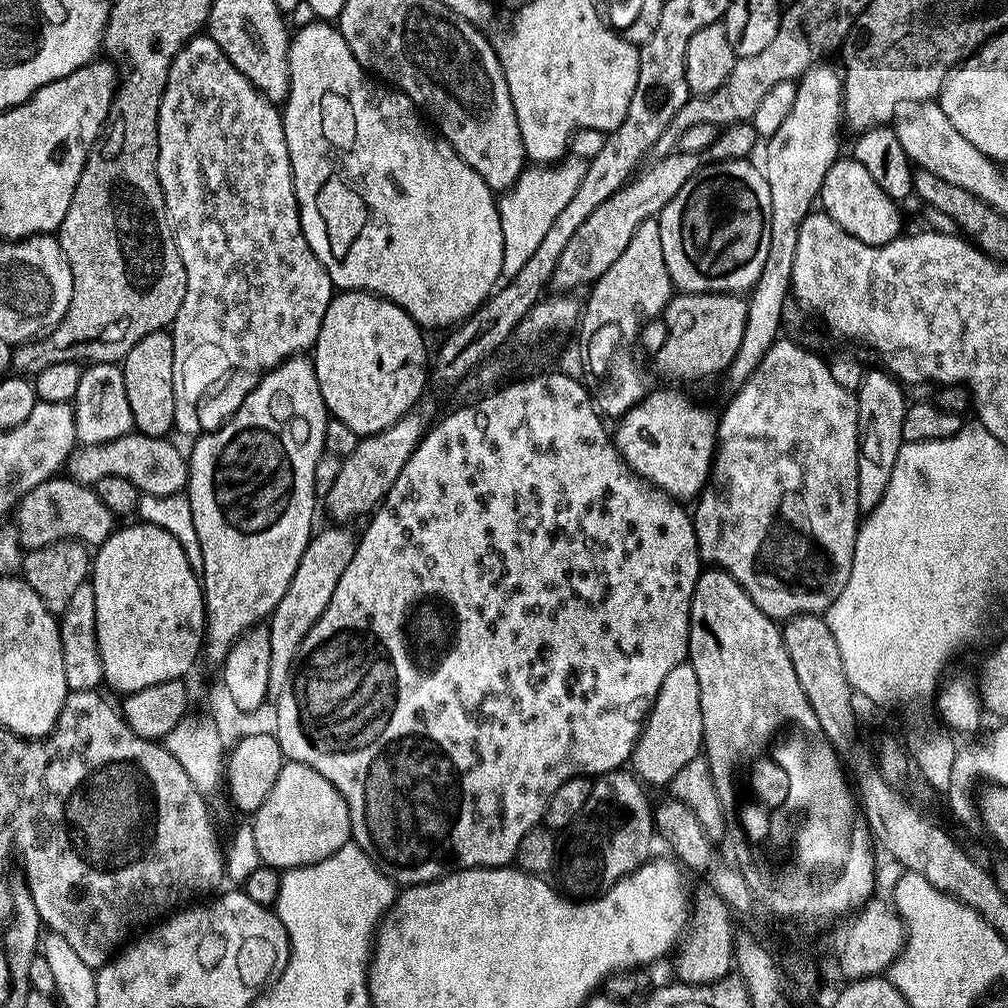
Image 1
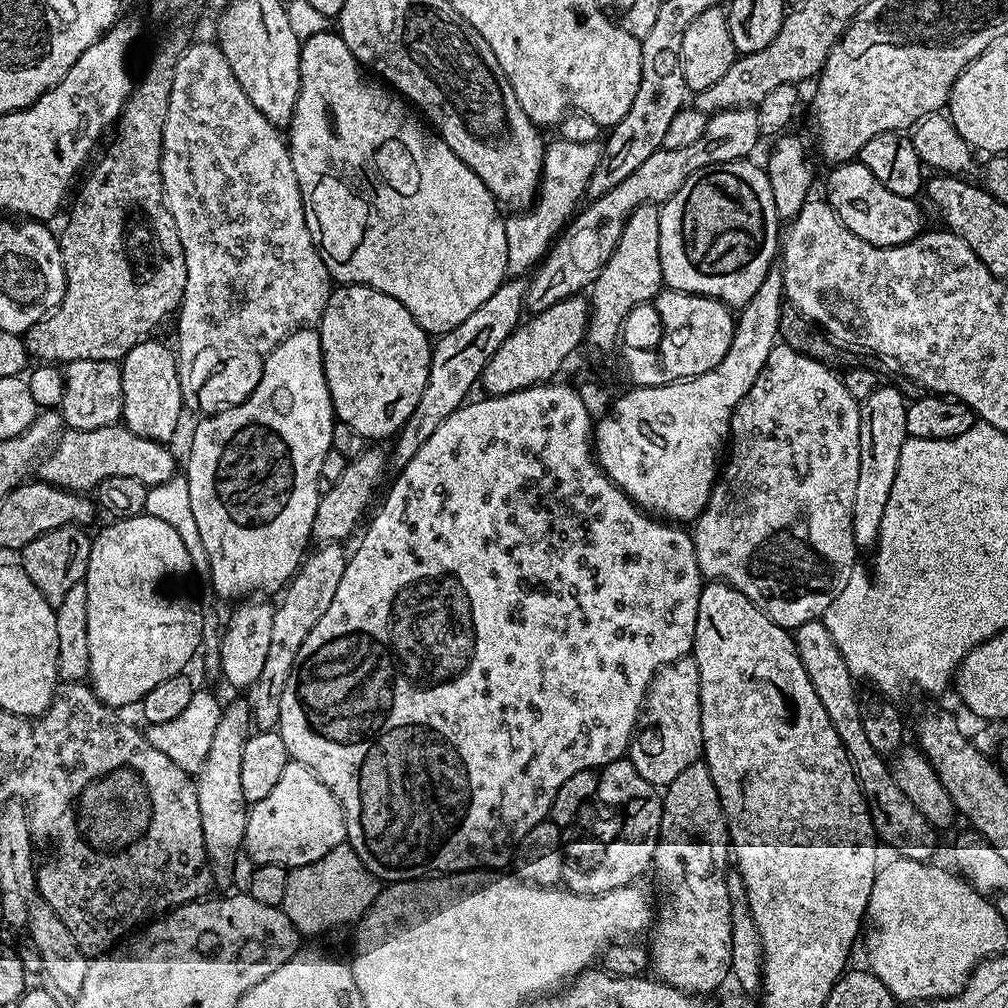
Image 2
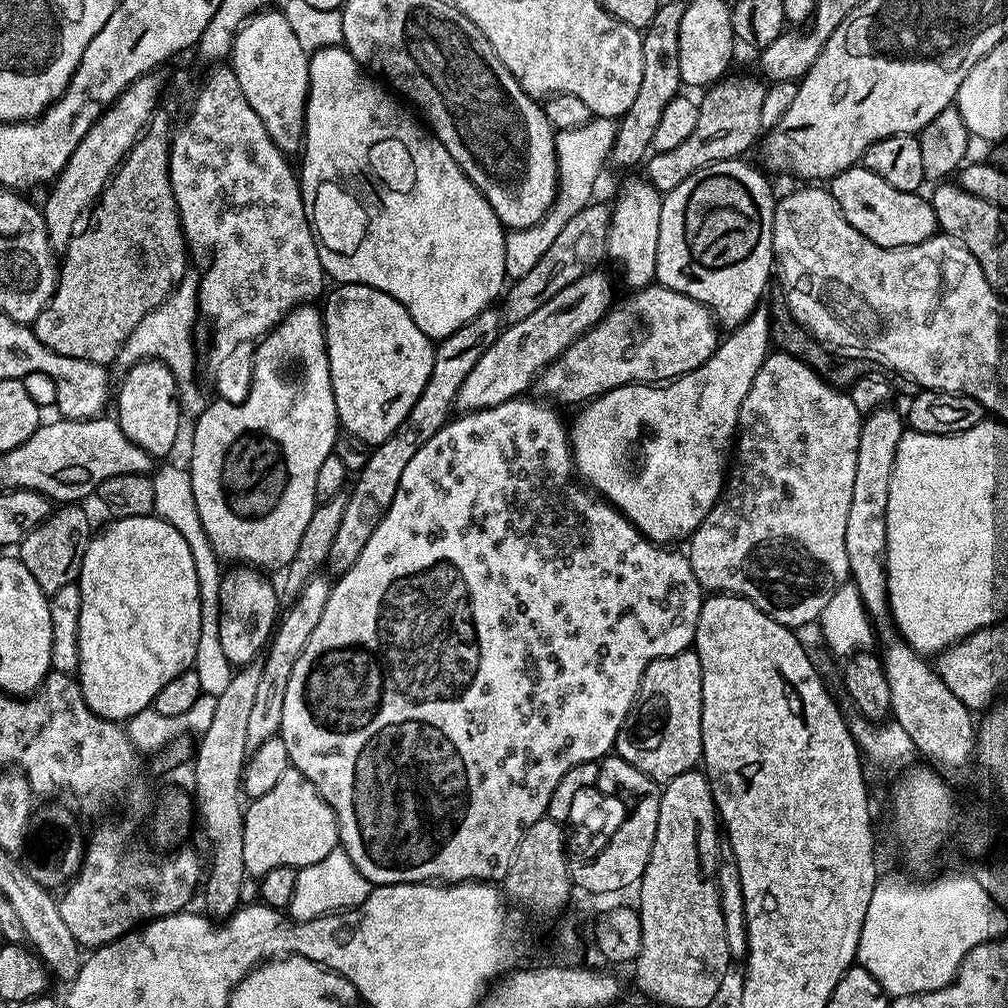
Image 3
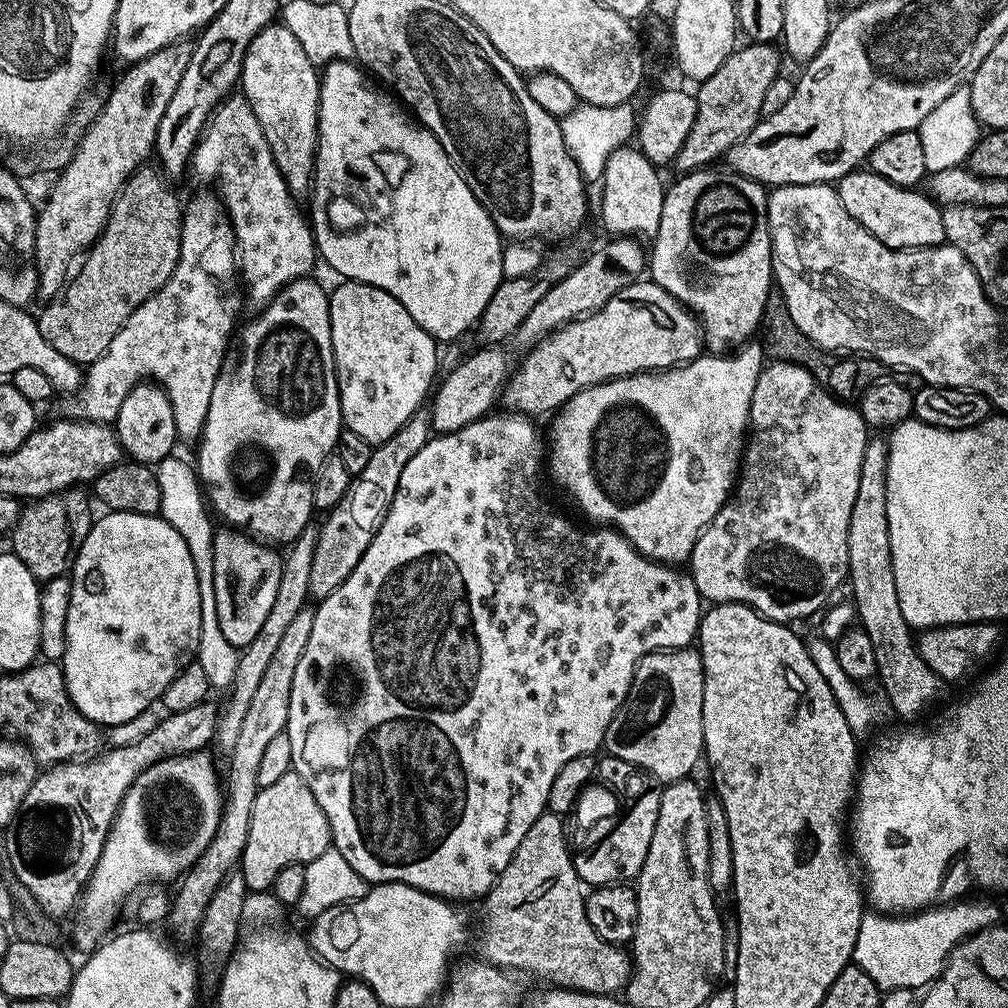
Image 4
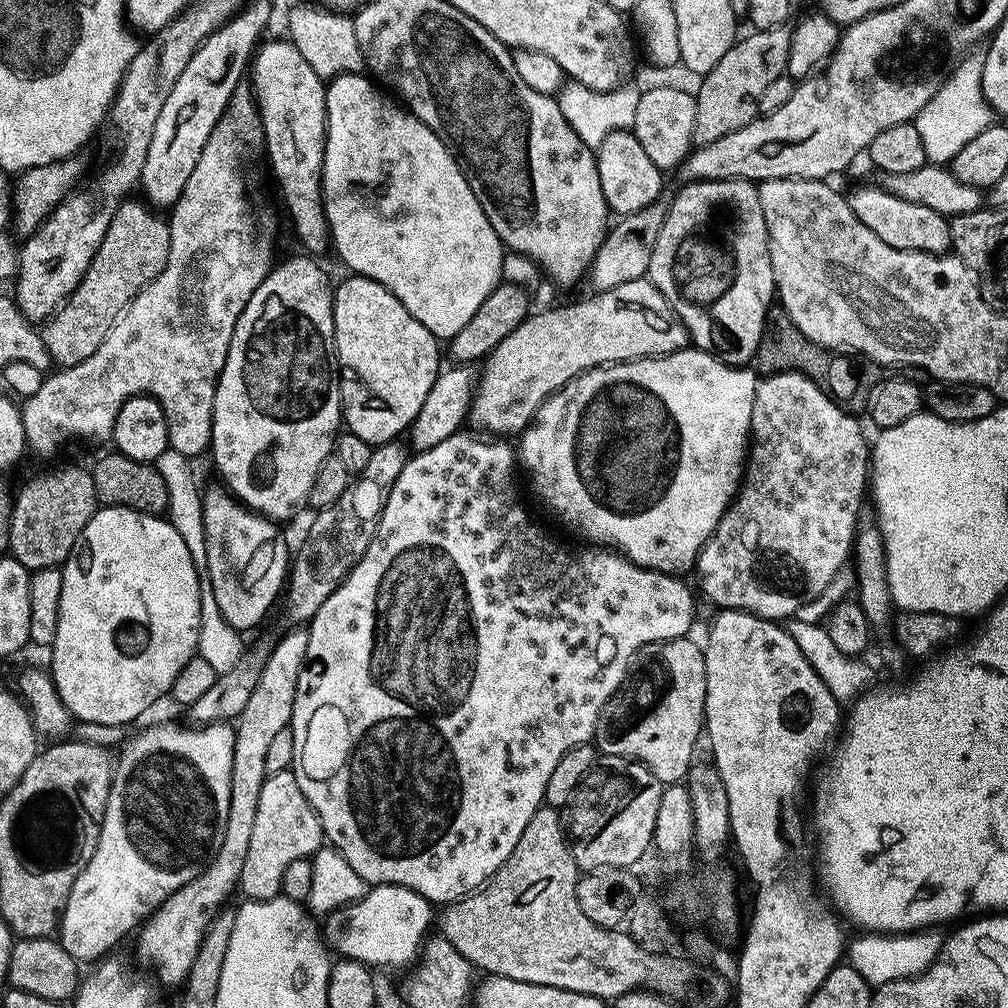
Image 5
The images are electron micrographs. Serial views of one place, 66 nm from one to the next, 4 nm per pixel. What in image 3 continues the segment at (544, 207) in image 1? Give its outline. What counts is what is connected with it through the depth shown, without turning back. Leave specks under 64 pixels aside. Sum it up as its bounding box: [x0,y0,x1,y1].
[504,118,616,281]

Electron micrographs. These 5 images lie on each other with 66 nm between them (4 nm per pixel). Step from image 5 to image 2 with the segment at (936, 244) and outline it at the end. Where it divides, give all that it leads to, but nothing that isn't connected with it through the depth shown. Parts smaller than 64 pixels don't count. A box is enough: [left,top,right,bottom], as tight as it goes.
[826,162,925,248]

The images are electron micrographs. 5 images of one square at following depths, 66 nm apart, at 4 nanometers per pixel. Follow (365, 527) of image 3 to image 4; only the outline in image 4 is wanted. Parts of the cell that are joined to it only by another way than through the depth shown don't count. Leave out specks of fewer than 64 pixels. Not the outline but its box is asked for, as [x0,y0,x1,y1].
[309,411,433,601]

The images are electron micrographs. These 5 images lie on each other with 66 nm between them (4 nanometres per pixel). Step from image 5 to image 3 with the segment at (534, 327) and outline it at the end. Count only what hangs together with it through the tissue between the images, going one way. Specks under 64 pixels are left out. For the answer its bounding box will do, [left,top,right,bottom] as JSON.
[538,282,722,406]

